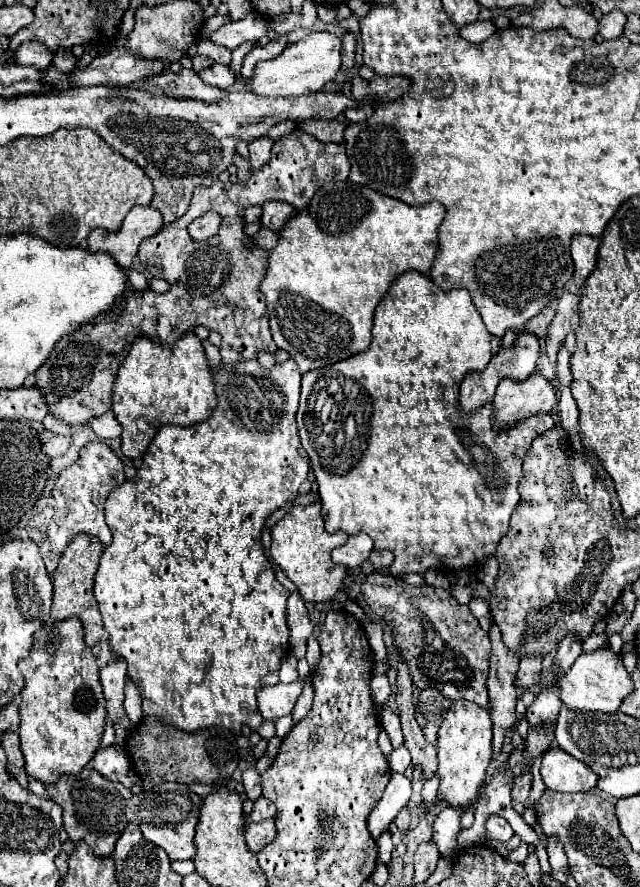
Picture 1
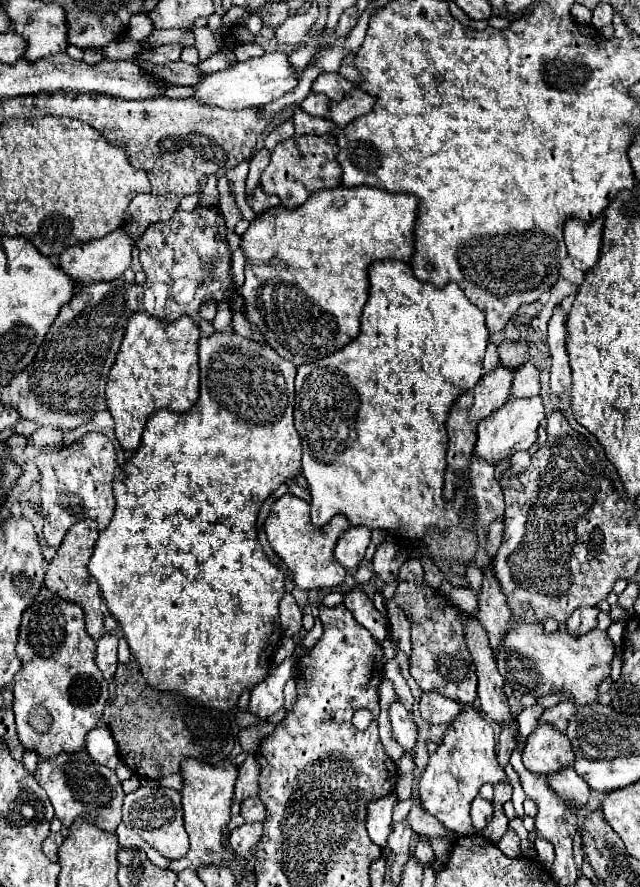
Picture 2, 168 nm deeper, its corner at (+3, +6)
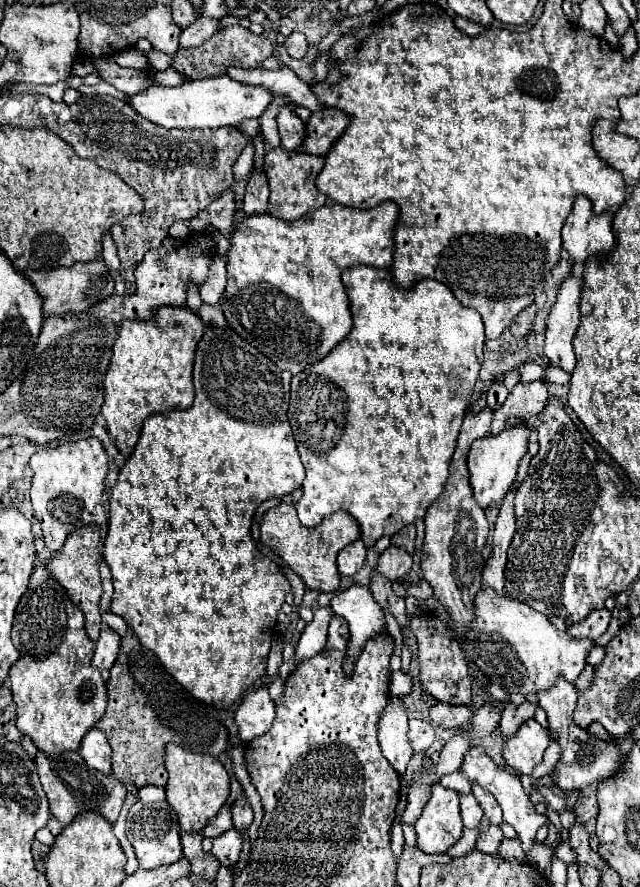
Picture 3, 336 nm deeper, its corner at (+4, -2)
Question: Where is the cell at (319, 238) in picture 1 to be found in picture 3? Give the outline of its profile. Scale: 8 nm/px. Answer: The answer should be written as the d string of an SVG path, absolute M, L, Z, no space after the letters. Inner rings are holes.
M330 203L324 205L316 211L306 213L304 217L296 219L296 221L284 221L278 217L272 217L270 213L260 213L254 217L244 217L240 223L236 223L232 237L230 237L230 249L228 249L228 283L226 283L226 299L224 303L220 303L220 309L228 321L228 325L240 335L246 337L246 341L250 341L250 345L254 345L260 353L264 353L266 357L270 357L280 369L286 369L290 373L302 373L306 367L314 365L316 361L324 359L326 353L330 353L330 349L334 349L352 329L352 317L350 317L350 305L348 305L348 295L344 291L344 285L340 281L340 273L352 265L364 263L368 267L390 267L392 265L392 251L394 251L394 223L398 219L398 205L396 203L380 203L372 209L352 209L352 207L344 207L338 203Z

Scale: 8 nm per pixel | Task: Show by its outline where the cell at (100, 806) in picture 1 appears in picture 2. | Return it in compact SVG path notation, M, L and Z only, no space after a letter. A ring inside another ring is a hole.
M85 749L77 753L61 753L49 761L39 759L35 779L47 791L47 797L55 809L55 817L63 823L63 827L71 827L77 817L87 819L105 833L115 833L119 827L125 797L121 781L113 769L95 763Z

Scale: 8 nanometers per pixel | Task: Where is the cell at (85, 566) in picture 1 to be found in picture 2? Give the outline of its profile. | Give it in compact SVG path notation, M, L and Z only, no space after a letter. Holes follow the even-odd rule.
M85 519L81 523L75 523L61 547L57 549L57 555L53 557L53 561L47 565L47 571L45 571L45 587L59 595L63 601L71 601L71 603L77 603L83 613L85 613L85 627L87 627L87 633L97 639L101 633L103 633L103 611L101 611L101 593L99 593L99 587L95 583L95 579L87 573L87 561L91 559L91 553L95 549L95 541L99 537L99 529L97 529L97 523L93 519Z

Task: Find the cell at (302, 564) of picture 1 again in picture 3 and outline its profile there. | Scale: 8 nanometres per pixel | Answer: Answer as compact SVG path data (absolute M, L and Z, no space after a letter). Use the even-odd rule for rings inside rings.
M282 503L264 513L264 519L260 525L260 537L264 545L270 545L288 563L288 567L304 579L308 589L330 593L330 591L336 591L340 585L336 555L346 545L360 539L360 529L358 529L358 523L354 523L350 513L346 511L338 511L326 517L326 521L322 521L318 527L308 529L298 521L294 505Z

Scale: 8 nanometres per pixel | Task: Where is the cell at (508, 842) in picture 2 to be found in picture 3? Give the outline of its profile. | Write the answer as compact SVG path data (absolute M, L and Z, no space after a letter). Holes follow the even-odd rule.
M490 825L488 829L482 829L478 839L476 839L476 849L484 851L484 853L490 853L490 855L496 855L498 851L498 845L502 843L502 831L498 825Z

